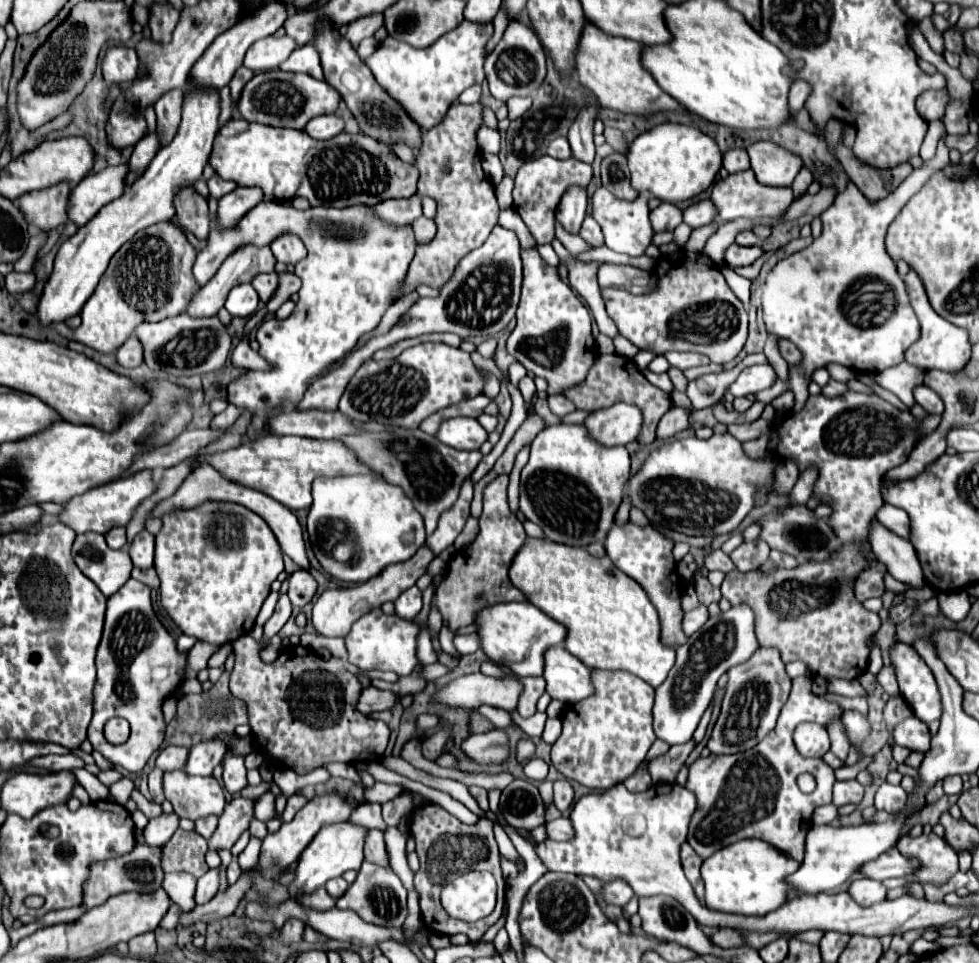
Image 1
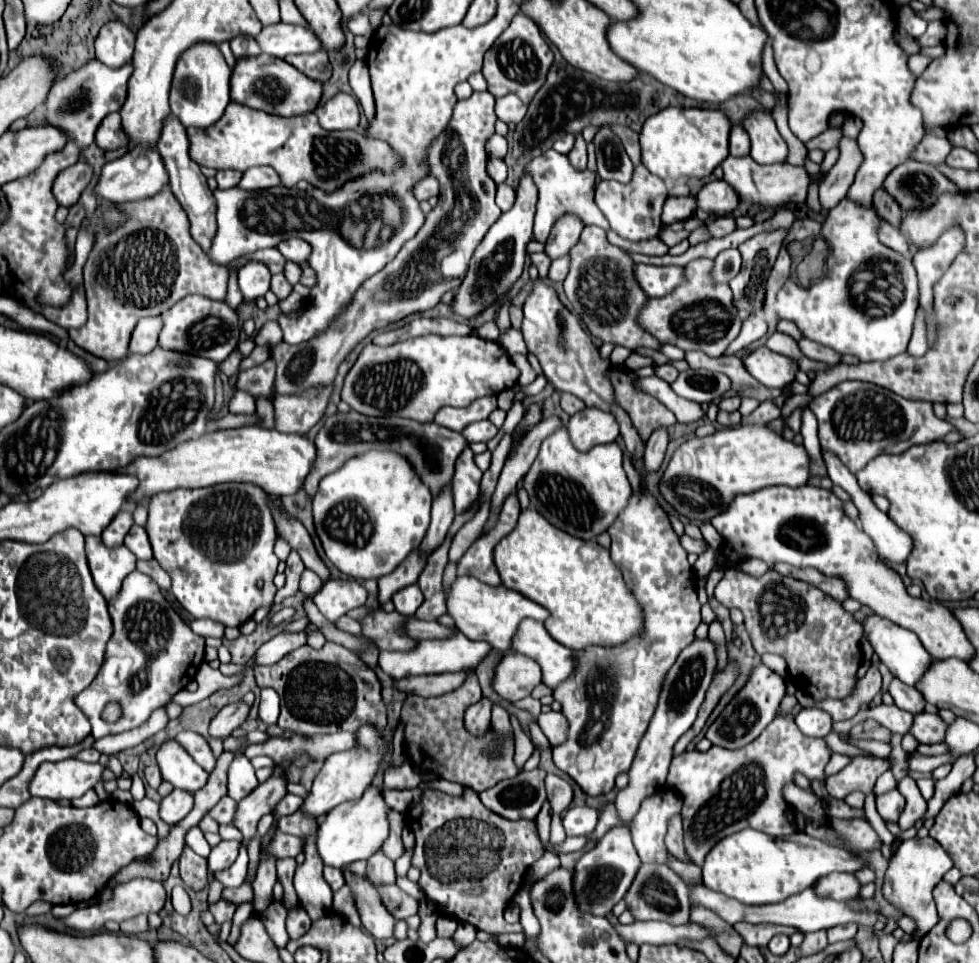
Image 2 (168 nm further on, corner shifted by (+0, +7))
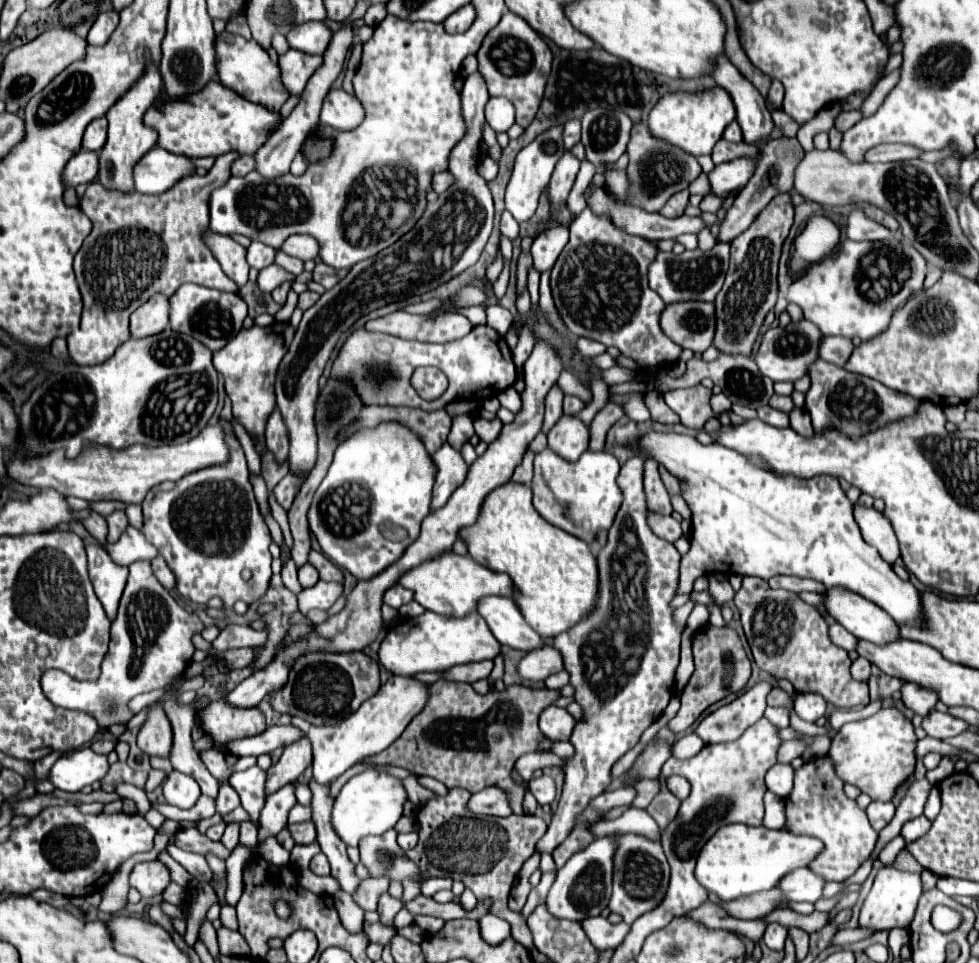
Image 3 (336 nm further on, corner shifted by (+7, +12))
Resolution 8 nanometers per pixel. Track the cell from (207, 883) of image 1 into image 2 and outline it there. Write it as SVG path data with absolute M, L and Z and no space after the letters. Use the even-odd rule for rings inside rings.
M231 840L231 842L219 842L211 850L211 854L209 854L209 868L211 868L211 872L217 872L217 870L223 870L223 868L231 866L235 862L237 854L239 854L237 852L239 846L241 846L241 842L235 842L235 840Z

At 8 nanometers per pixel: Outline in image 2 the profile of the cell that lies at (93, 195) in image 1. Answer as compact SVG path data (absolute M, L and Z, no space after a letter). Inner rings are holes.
M135 148L133 152L127 152L123 158L107 162L101 170L101 178L97 184L97 194L107 202L133 202L155 196L163 186L169 184L169 174L163 166L163 158L157 154L157 150L145 150Z

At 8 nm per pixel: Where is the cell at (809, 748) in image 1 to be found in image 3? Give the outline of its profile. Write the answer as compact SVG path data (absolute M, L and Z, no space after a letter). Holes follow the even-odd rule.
M800 693L794 701L794 711L800 719L816 723L826 713L826 701L816 693Z

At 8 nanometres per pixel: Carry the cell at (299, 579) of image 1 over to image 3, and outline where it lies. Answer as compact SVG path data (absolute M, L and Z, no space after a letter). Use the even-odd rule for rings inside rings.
M306 563L304 567L298 569L298 579L302 587L312 587L318 583L318 571L310 563Z

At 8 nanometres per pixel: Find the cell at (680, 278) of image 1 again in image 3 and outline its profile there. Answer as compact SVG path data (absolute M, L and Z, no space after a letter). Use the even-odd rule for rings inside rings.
M678 301L666 305L660 315L660 327L676 345L704 353L714 341L716 309L706 301Z

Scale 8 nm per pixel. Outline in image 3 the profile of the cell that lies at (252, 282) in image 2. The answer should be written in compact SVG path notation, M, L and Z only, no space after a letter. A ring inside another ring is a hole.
M252 241L252 245L246 251L246 261L248 261L248 265L252 269L262 271L264 267L268 267L274 261L274 249L268 247L268 245L264 245L264 243Z

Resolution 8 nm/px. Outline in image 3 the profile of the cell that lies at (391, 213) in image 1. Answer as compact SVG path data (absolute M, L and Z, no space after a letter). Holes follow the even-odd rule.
M436 173L436 177L432 177L432 189L436 193L446 191L446 187L452 185L452 175L450 173Z

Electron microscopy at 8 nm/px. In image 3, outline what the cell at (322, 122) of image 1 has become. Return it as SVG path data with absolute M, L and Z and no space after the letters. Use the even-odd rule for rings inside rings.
M330 89L322 113L320 113L320 125L328 125L336 131L350 131L356 129L364 119L364 109L360 101L346 93L344 89Z

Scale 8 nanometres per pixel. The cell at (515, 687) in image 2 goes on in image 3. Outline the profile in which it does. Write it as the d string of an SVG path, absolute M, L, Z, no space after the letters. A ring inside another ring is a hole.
M546 645L544 649L524 655L516 665L516 671L522 681L544 681L548 675L562 671L562 657L554 647Z

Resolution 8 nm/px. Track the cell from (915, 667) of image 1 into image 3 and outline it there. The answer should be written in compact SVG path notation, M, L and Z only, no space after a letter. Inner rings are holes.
M828 589L824 605L826 611L858 639L886 645L900 637L898 625L892 617L856 593L848 593L846 589Z

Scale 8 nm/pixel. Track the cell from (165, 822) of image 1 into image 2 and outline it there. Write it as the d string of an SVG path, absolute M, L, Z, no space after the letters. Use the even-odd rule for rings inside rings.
M173 788L173 792L169 796L163 798L159 814L167 824L175 824L181 822L181 818L185 818L193 808L193 794L181 788Z

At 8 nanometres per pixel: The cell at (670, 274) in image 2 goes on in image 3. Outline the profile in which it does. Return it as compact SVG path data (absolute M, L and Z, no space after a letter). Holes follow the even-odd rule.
M716 243L710 251L684 251L682 255L674 253L658 253L654 263L648 269L648 283L666 303L700 299L714 301L718 291L722 289L730 259L730 243Z

